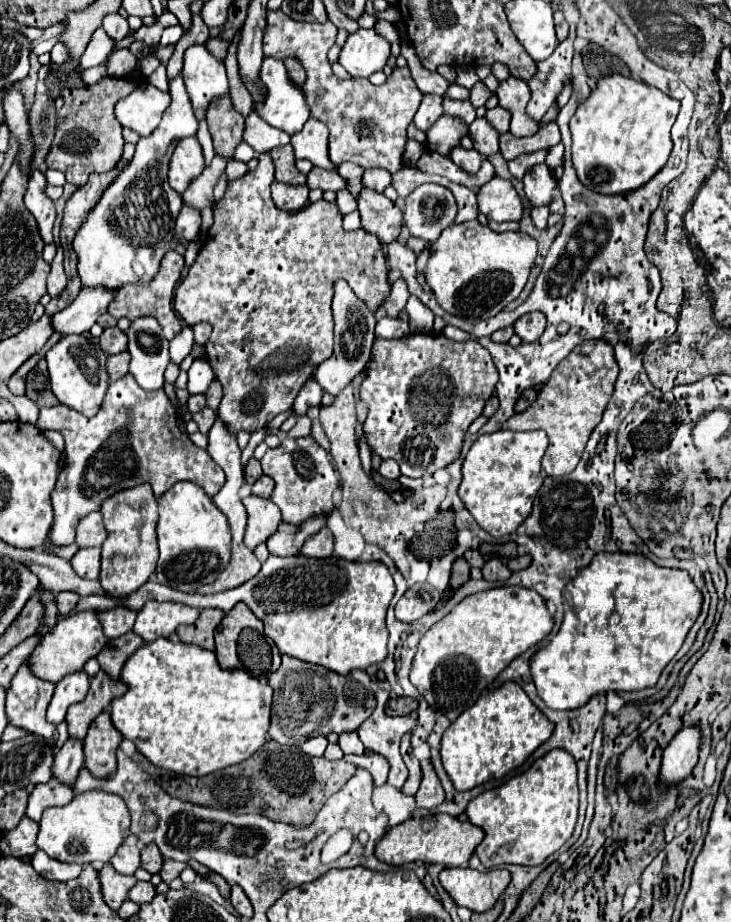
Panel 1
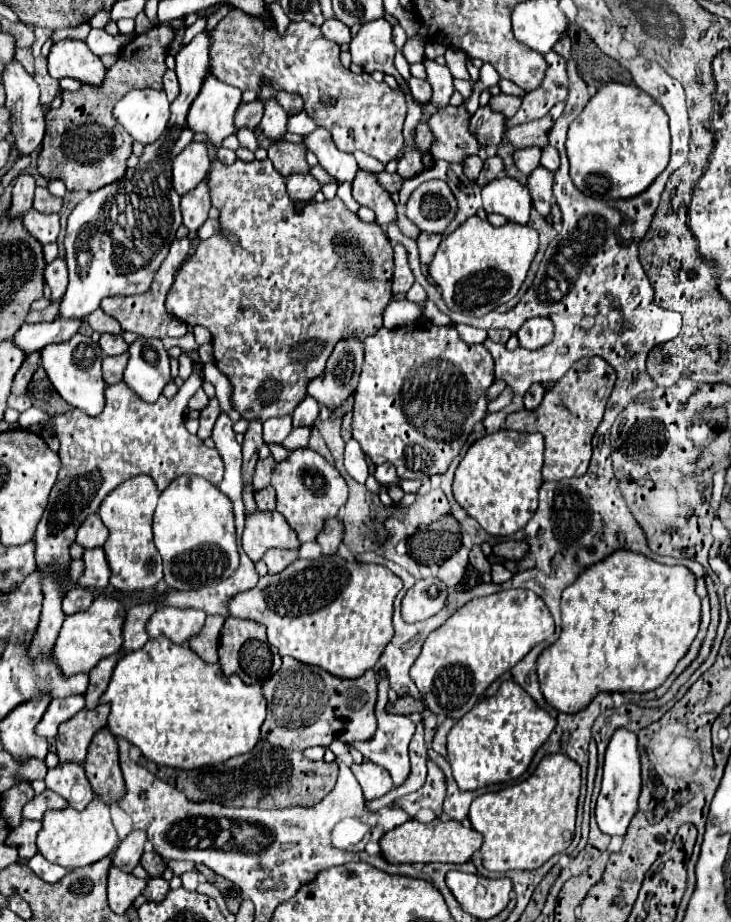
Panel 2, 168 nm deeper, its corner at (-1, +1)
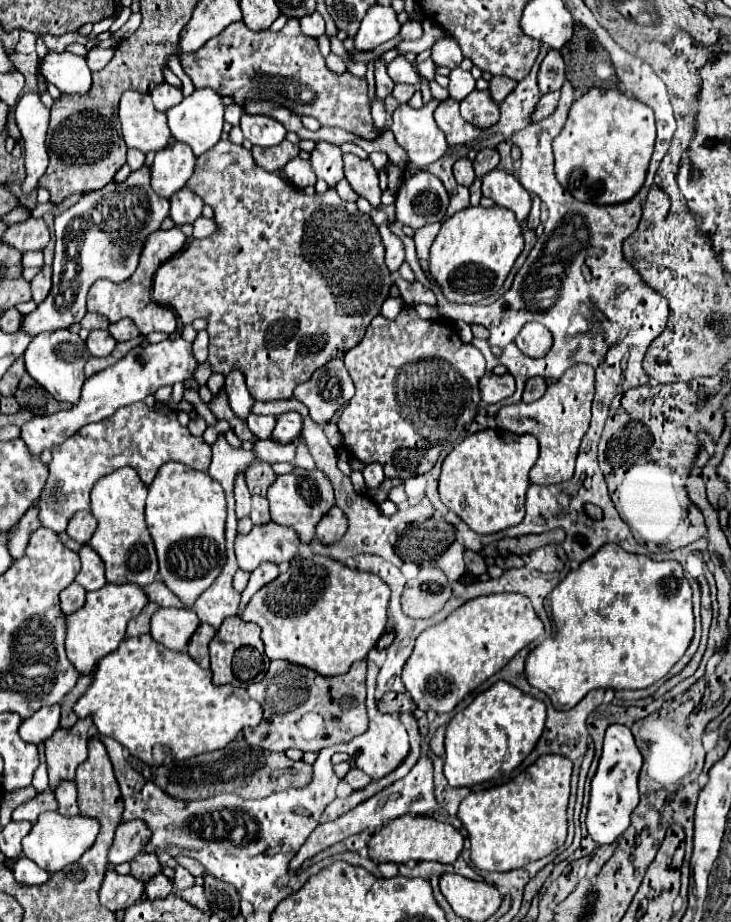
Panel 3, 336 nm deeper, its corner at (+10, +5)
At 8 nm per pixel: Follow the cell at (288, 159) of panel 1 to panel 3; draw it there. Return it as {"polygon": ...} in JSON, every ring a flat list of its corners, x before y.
{"polygon":[[283,140,281,144,273,146,273,148,261,148,261,146,253,146,253,158,255,158,255,164,261,166,263,170,267,172,279,172,283,170,283,166,297,158,299,154,299,146,291,144,289,140]]}

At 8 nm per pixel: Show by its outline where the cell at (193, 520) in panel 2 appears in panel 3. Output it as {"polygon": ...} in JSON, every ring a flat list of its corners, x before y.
{"polygon":[[165,462,157,470,157,476,149,486,145,518,159,556,159,576,165,582,165,586,175,596,179,596,179,600,187,608,191,608,199,594,215,582,217,574,225,566,225,516,227,516,225,492,221,484,215,482,207,472,193,470,181,462]]}

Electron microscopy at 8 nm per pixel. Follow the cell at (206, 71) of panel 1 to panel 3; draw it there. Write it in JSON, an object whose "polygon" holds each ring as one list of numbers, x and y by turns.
{"polygon":[[195,90,191,96,183,98,181,104,167,110,167,124,169,124,171,136,177,142,183,142,183,144,191,146,195,156,201,156,203,152,211,150,223,134,223,110,225,110,225,106,223,106,221,96,217,92]]}

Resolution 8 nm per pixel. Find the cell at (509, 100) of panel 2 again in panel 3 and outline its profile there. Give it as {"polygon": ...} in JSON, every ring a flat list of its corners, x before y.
{"polygon":[[493,76,489,82,489,92,493,96,493,100,497,104,501,104,505,100,507,94,513,92,513,88,517,86,517,82,513,78,505,78,505,76]]}

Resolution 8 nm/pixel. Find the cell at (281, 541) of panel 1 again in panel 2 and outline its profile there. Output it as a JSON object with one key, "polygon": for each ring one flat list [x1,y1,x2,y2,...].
{"polygon":[[272,548,264,554,264,562,268,566,268,572,280,572,288,564,292,564,298,558,298,550,286,550,286,548]]}

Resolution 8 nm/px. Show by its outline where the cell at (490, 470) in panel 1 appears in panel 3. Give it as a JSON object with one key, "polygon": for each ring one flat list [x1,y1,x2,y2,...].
{"polygon":[[481,430,467,436,443,460,439,476,439,498,473,532,493,534,517,526,525,516,525,492,529,470,539,456,537,438,507,430]]}

